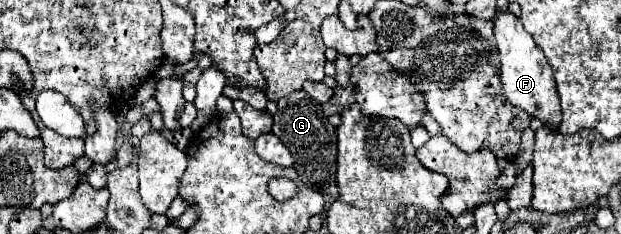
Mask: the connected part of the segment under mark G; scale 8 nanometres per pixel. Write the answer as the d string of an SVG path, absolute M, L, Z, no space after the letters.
M303 90L291 92L287 98L281 98L279 110L273 116L273 134L293 152L295 156L295 170L305 186L311 186L313 190L319 190L321 194L329 196L331 200L339 198L337 190L337 178L335 178L335 162L337 162L337 138L335 138L335 126L329 124L327 116L321 110L321 104L315 102L309 94Z

